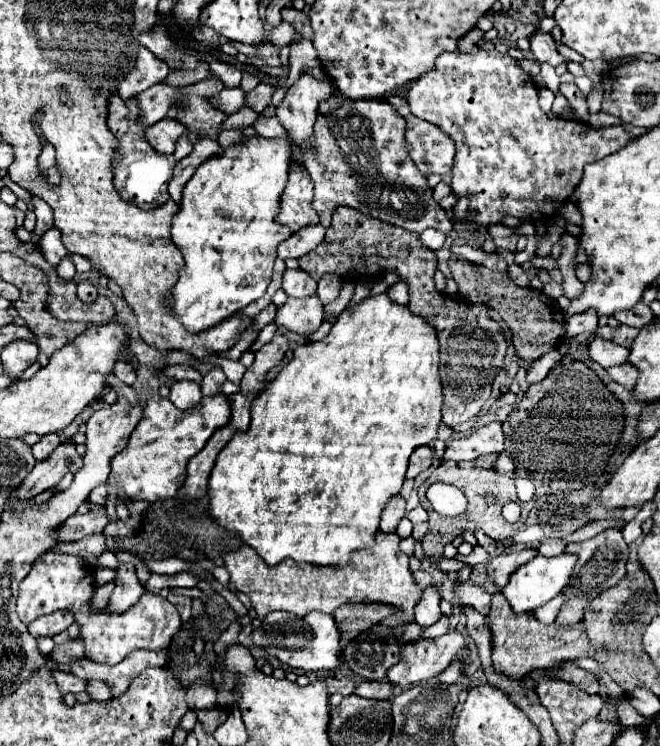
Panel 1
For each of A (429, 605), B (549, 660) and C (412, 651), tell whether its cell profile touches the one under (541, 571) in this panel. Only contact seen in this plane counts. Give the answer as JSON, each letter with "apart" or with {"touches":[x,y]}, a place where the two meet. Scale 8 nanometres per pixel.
{"A":"apart","B":{"touches":[511,608]},"C":"apart"}

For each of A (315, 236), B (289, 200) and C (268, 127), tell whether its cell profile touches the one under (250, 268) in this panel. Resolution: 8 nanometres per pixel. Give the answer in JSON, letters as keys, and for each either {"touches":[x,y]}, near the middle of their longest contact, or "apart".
{"A":{"touches":[280,243]},"B":{"touches":[279,203]},"C":{"touches":[274,138]}}

